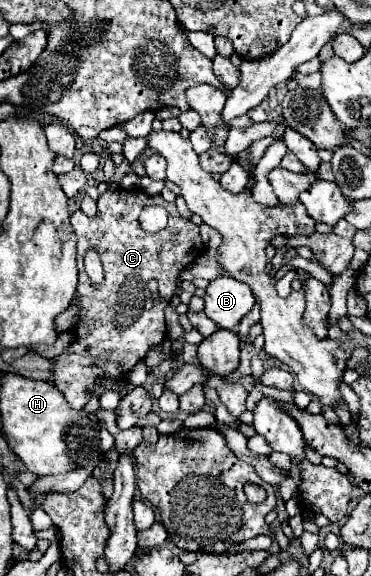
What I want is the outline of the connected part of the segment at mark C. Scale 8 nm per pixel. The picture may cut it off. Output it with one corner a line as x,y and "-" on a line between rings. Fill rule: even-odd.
140,189
106,191
98,197
98,213
94,217
76,211
70,215
70,223
78,237
80,279
74,293
78,301
78,323
72,327
74,341
62,355
52,359
52,383
74,409
84,409
94,395
94,383
98,383
98,379
112,381
96,391
98,397
104,395
104,391
116,391
120,397
126,395
126,389
120,387
120,383
126,381
124,375
128,375
138,361
144,361
150,349
162,345
166,339
164,307
174,293
178,275
206,249
198,227
190,219
182,219
174,203
164,201
160,195
148,197
-
148,205
162,205
168,211
168,227
164,231
146,233
140,229
138,213
-
88,249
100,253
104,267
102,285
92,283
86,275
84,255
-
150,279
156,279
160,285
160,303
152,301
148,291

